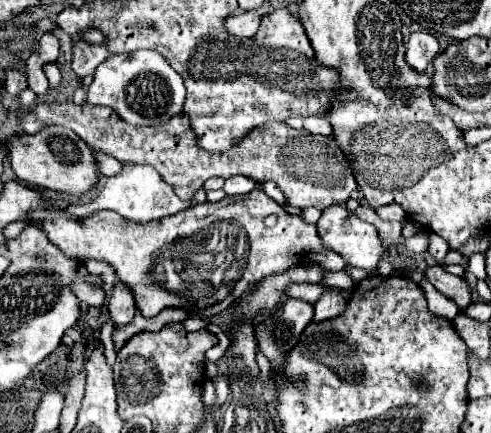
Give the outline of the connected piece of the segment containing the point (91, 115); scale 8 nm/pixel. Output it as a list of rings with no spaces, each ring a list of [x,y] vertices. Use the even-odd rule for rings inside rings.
[[[62,102],[62,104],[36,104],[32,108],[30,114],[26,114],[20,120],[20,130],[26,134],[36,134],[46,126],[64,126],[74,130],[92,150],[104,152],[116,160],[120,160],[122,164],[150,164],[152,168],[158,170],[158,174],[172,184],[174,192],[178,198],[182,200],[192,200],[194,192],[203,188],[204,182],[208,178],[214,176],[222,176],[222,178],[230,178],[234,174],[242,174],[252,178],[254,182],[268,182],[274,180],[280,190],[284,192],[284,196],[288,198],[288,204],[294,208],[308,208],[308,206],[316,206],[320,210],[328,208],[330,204],[344,204],[354,190],[358,190],[354,172],[348,164],[346,154],[342,152],[342,148],[338,148],[334,136],[318,136],[318,134],[310,134],[304,128],[296,130],[290,128],[284,122],[266,122],[258,128],[254,128],[242,142],[238,142],[228,154],[208,154],[202,148],[196,146],[194,134],[190,130],[188,118],[178,114],[174,118],[170,118],[166,124],[158,124],[158,126],[130,126],[126,122],[122,122],[122,118],[112,110],[112,108],[104,108],[104,106],[92,106],[92,104],[72,104],[72,102]]]

